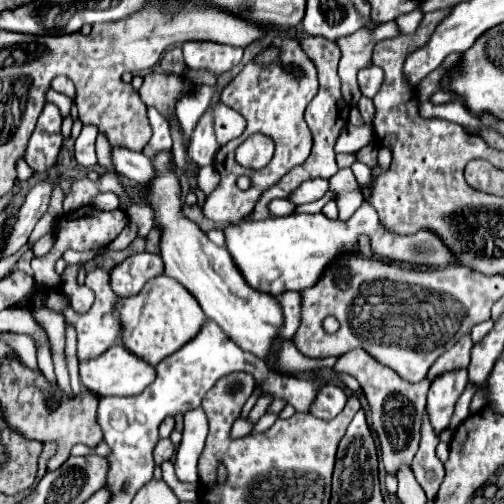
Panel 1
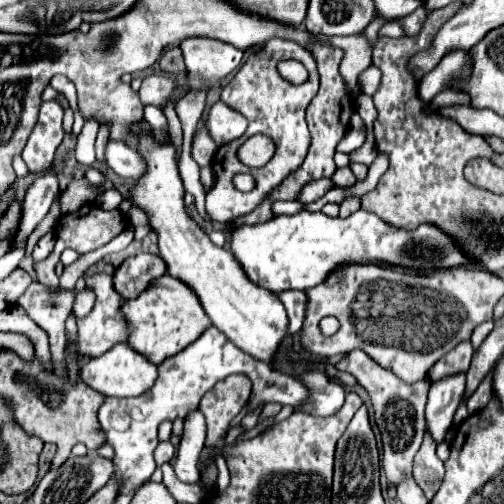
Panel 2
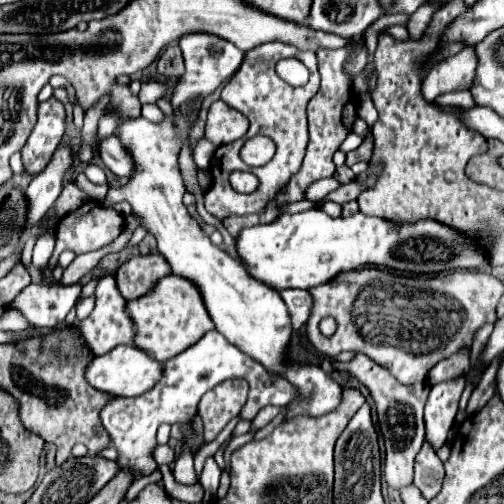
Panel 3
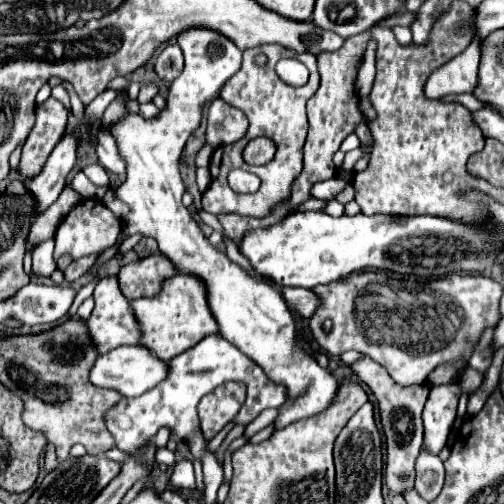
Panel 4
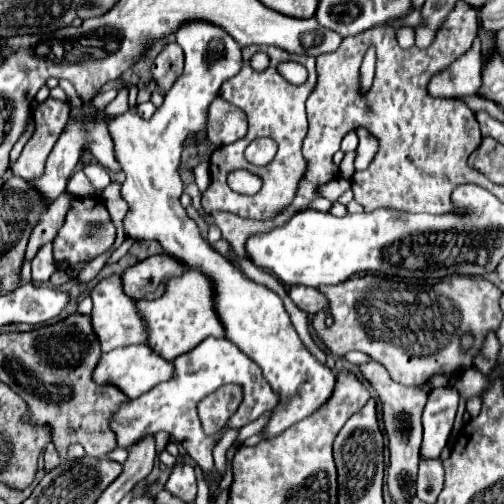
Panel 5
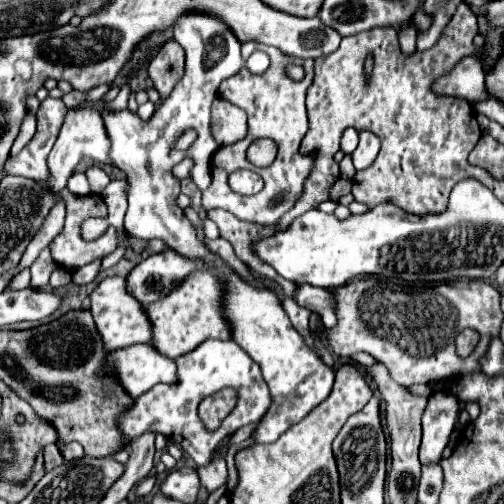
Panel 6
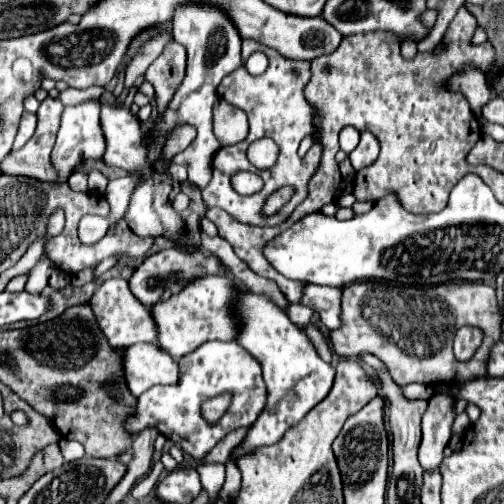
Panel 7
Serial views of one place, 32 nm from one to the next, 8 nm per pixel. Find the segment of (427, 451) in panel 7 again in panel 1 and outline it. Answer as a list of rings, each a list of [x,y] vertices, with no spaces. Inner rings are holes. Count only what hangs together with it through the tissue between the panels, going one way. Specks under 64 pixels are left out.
[[[466,368],[444,372],[432,380],[426,410],[430,414],[430,422],[436,430],[436,434],[440,434],[442,430],[448,428],[450,416],[454,412],[454,404],[456,404],[458,396],[464,392],[466,384],[468,384]]]

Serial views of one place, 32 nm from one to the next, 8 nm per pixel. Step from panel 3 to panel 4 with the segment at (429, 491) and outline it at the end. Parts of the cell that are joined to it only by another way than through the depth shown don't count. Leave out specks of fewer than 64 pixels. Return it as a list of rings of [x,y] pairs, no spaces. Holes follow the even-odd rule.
[[[420,452],[420,456],[416,458],[416,490],[420,492],[420,496],[428,502],[432,502],[444,484],[444,466],[442,460],[438,456],[432,456],[428,452]]]

